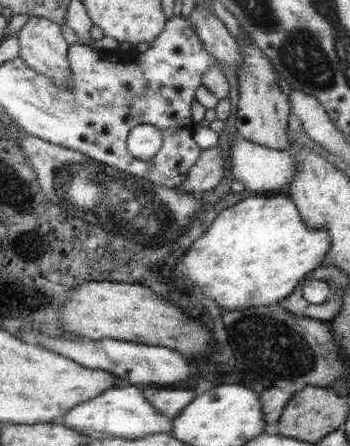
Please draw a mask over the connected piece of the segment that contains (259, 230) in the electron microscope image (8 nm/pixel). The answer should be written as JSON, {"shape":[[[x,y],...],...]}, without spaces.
{"shape":[[[265,193],[248,196],[221,210],[201,236],[191,243],[183,257],[177,261],[171,273],[171,283],[175,289],[185,291],[187,295],[193,287],[197,287],[197,291],[221,307],[221,311],[237,312],[246,308],[282,304],[305,275],[322,265],[329,249],[327,231],[306,227],[290,197]]]}

